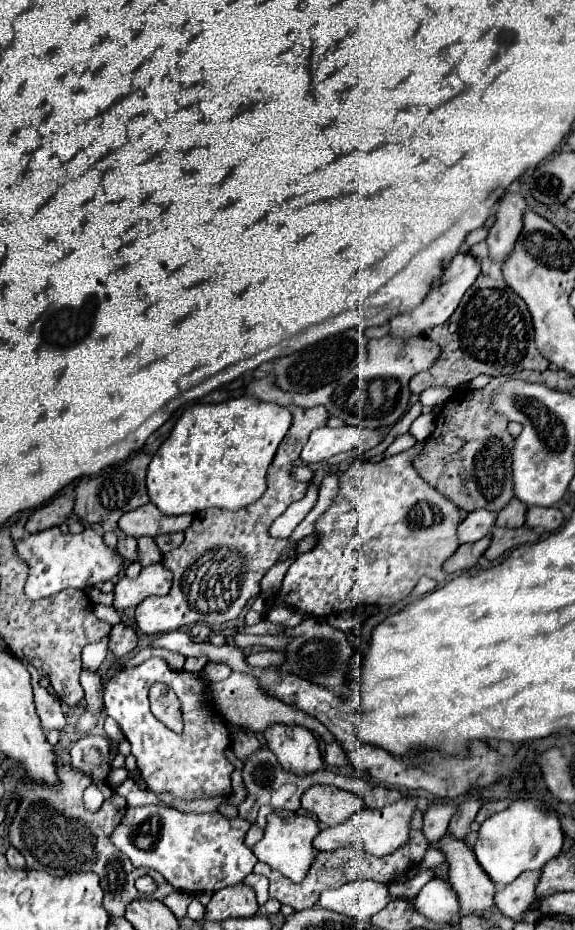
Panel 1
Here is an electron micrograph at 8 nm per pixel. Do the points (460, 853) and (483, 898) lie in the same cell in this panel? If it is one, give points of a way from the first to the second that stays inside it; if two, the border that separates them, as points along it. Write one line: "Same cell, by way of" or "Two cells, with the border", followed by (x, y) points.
Same cell, by way of (469, 863)

